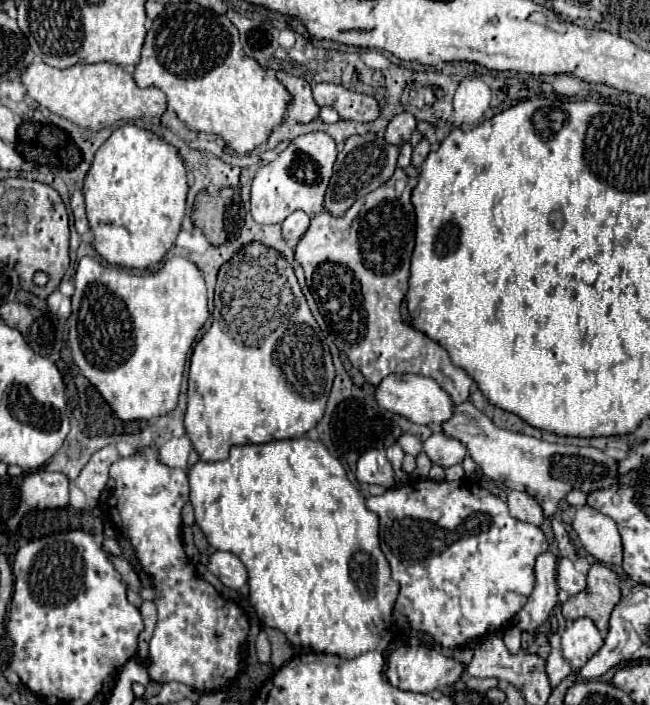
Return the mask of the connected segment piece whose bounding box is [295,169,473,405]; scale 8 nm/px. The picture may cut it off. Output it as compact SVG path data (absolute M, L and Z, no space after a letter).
M397 169L387 183L371 191L365 199L355 201L355 205L345 215L347 217L331 217L331 213L327 211L315 215L307 233L295 247L295 259L305 269L307 285L333 333L333 343L341 353L349 357L351 365L363 373L365 381L375 387L379 385L379 381L383 381L383 377L391 373L415 373L435 379L443 389L447 389L455 405L467 401L469 387L473 383L469 373L453 365L453 361L449 361L449 353L439 343L429 339L425 333L415 331L401 319L401 303L407 293L411 253L415 247L415 211L411 205L411 181L407 173L403 169Z

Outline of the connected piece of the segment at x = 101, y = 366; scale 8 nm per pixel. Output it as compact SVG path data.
M85 255L75 273L73 311L69 317L69 347L75 365L97 387L115 415L123 421L151 419L175 409L185 359L193 341L209 317L207 289L197 265L181 255L173 255L157 271L138 275L125 268L103 265L97 257Z

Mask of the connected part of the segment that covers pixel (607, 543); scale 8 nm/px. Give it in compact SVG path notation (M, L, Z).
M583 505L575 509L573 531L579 535L579 541L583 547L605 565L621 565L623 561L623 549L621 549L621 537L617 531L617 525L607 515L599 513L597 509Z

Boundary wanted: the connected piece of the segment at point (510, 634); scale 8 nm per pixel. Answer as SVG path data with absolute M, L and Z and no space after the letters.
M513 625L511 629L507 629L503 639L505 639L505 645L507 645L509 653L515 655L515 653L521 649L521 629L519 629L517 625Z

